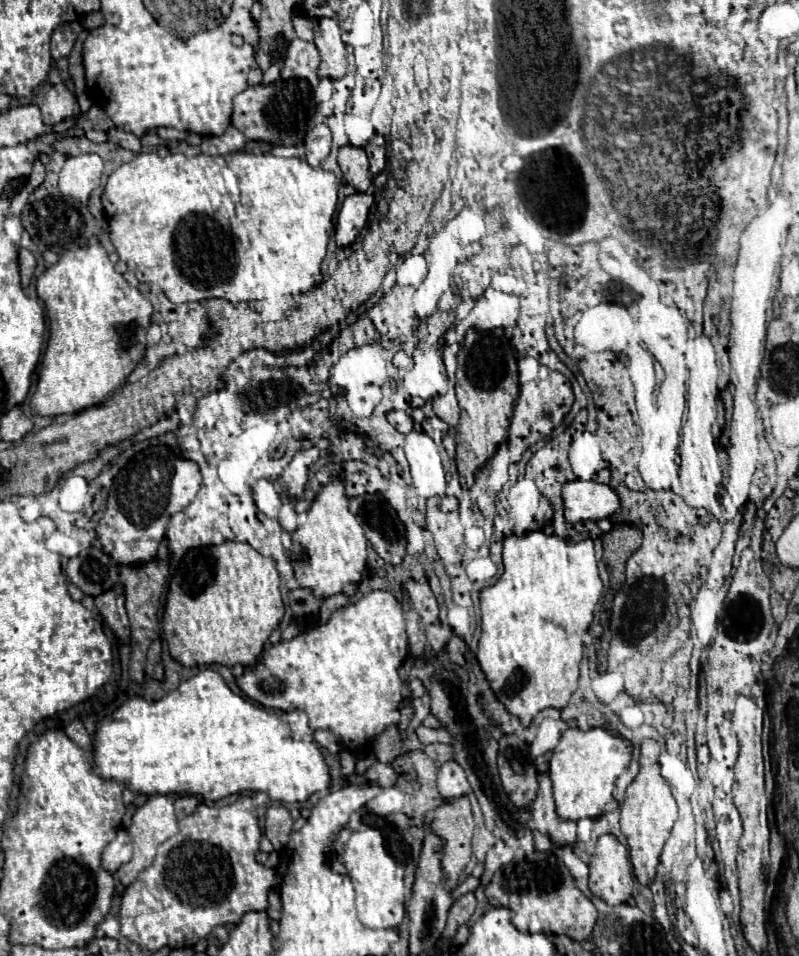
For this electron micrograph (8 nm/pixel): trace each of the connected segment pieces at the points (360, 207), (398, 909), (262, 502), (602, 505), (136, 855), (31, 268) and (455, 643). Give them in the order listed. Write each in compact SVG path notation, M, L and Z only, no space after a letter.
M355 192L345 198L345 202L337 214L335 238L337 238L339 246L349 246L357 238L357 234L361 232L361 228L367 222L371 204L373 204L373 196L365 194L365 192Z
M361 828L361 830L355 830L353 834L351 834L351 838L345 842L345 846L343 846L343 854L341 854L341 862L343 862L343 866L347 868L347 874L349 874L349 878L351 878L351 882L353 882L353 888L355 890L355 906L357 912L357 918L367 926L367 928L373 928L373 930L385 930L386 929L379 929L379 928L394 928L393 930L397 930L397 926L399 924L403 923L403 921L406 921L406 914L407 914L407 906L409 905L409 901L411 898L411 892L413 888L413 882L415 878L415 871L417 868L417 864L415 866L403 866L400 862L397 862L396 860L393 860L391 856L389 856L389 852L387 852L387 848L385 848L385 842L383 842L383 836L381 836L381 832L377 830L377 828Z
M257 480L255 486L253 486L253 500L257 504L257 508L269 516L269 518L277 518L279 510L281 510L281 498L279 498L279 492L277 488L273 486L271 480Z
M573 480L563 488L565 518L571 524L581 520L601 520L609 518L621 508L617 492L609 484L599 484L595 480Z
M151 796L143 806L139 806L137 812L133 814L133 824L129 828L129 836L133 840L133 858L117 870L117 878L121 880L121 884L129 886L133 880L137 880L139 872L143 872L145 868L149 868L149 864L153 864L153 858L157 854L157 846L161 842L165 842L167 838L176 835L177 832L179 832L179 824L177 824L177 816L173 810L173 798Z
M21 248L19 250L19 272L21 272L21 286L27 288L31 284L33 272L35 272L35 258L29 250Z
M453 636L447 644L447 654L449 654L449 660L453 664L459 664L459 666L465 666L465 652L467 652L467 646L463 642L463 638L459 636Z

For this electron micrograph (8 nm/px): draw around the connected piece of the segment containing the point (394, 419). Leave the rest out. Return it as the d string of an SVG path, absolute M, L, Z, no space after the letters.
M395 410L395 412L389 412L387 414L387 420L391 426L395 426L401 434L409 434L413 430L413 418L407 414L407 412L401 412L401 410Z

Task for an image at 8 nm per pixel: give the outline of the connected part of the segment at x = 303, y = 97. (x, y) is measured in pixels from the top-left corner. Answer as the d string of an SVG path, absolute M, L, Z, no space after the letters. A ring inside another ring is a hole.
M277 80L269 86L251 86L233 100L231 122L249 140L265 140L273 144L301 144L313 110L313 90L297 80Z

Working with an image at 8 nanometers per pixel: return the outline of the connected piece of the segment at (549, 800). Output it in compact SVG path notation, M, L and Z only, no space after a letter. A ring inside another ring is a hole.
M547 772L538 774L539 791L531 804L535 830L547 834L557 846L573 844L577 840L577 824L557 814L553 798L552 782Z

